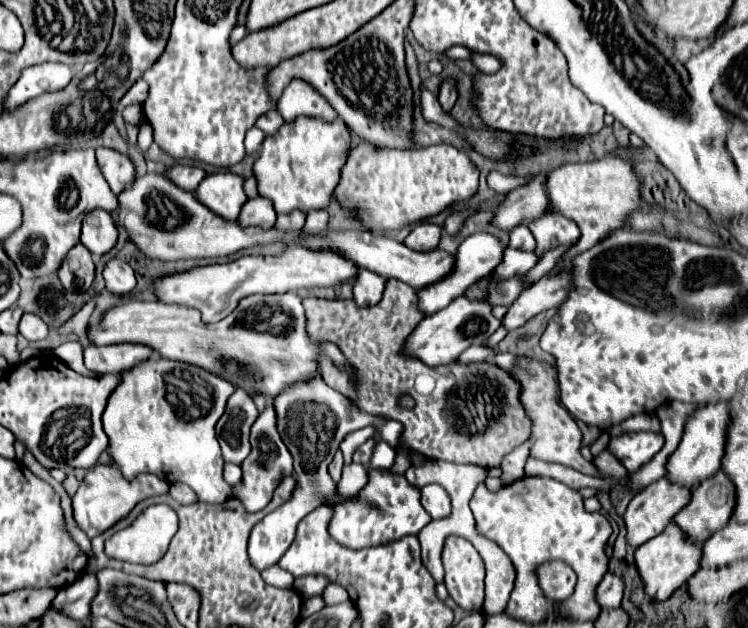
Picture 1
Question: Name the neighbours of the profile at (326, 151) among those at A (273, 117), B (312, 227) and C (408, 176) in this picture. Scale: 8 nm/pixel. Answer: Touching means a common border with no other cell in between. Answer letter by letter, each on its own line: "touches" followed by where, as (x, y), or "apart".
A: touches (277, 131)
B: touches (316, 209)
C: touches (341, 172)

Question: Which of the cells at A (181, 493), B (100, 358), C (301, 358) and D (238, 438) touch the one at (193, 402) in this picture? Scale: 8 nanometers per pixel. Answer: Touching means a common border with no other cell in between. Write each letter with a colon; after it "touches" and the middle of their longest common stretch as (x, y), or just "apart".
A: touches (188, 485)
B: touches (136, 364)
C: touches (198, 367)
D: touches (216, 424)

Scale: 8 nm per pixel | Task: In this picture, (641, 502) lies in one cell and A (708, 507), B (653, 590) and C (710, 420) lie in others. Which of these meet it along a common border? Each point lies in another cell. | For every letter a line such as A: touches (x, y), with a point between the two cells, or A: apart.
A: touches (683, 507)
B: touches (655, 535)
C: touches (676, 484)

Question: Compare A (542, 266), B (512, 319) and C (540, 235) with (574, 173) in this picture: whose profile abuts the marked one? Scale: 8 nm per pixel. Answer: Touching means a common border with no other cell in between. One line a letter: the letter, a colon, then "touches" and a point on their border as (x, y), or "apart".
A: touches (558, 259)
B: touches (561, 269)
C: touches (570, 219)

